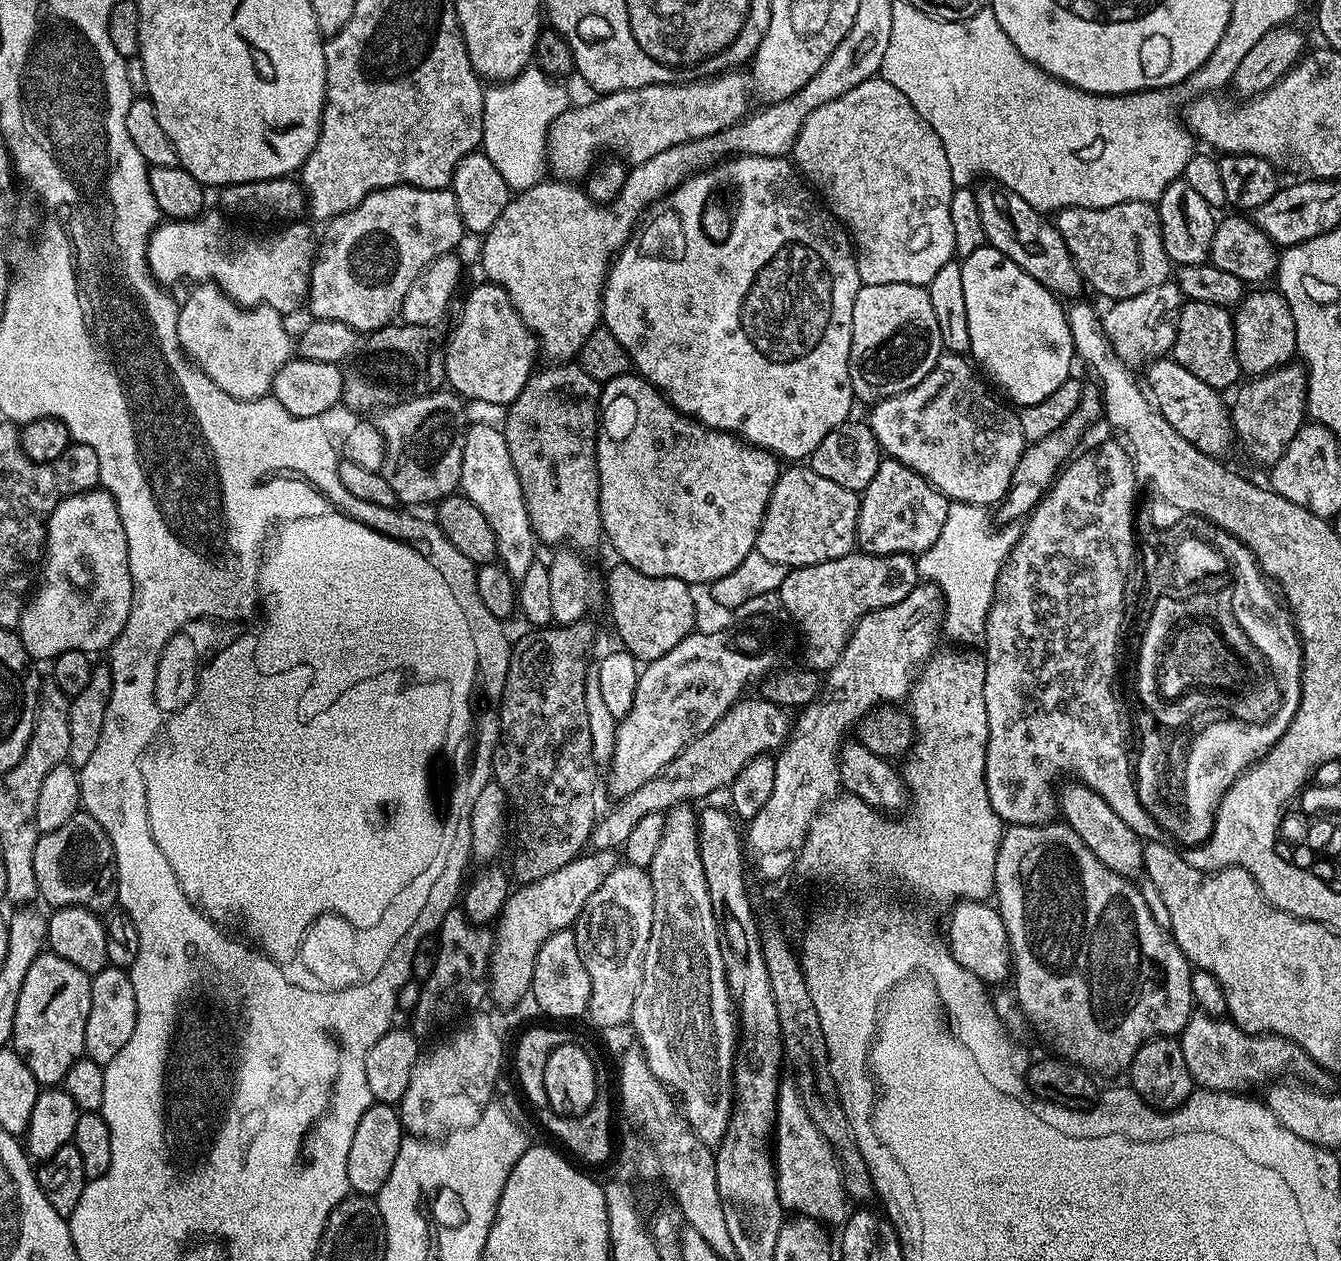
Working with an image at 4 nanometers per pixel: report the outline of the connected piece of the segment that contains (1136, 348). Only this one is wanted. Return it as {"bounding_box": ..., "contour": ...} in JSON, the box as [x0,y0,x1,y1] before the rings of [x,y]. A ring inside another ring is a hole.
{"bounding_box":[1103,282,1186,366],"contour":[[[1167,282],[1162,285],[1154,286],[1153,289],[1145,290],[1142,294],[1137,294],[1125,300],[1117,300],[1111,305],[1113,307],[1107,313],[1103,313],[1104,333],[1106,338],[1112,344],[1112,348],[1116,351],[1116,357],[1122,363],[1129,366],[1147,365],[1149,362],[1164,358],[1171,353],[1174,346],[1174,338],[1180,329],[1180,314],[1186,301],[1180,287],[1174,282]]]}

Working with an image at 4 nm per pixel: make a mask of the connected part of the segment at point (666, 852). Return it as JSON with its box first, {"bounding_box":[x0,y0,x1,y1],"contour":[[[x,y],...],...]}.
{"bounding_box":[630,804,738,1146],"contour":[[[688,804],[668,809],[662,842],[654,854],[654,862],[650,862],[646,870],[654,886],[654,922],[650,942],[644,951],[644,977],[634,998],[630,1028],[640,1039],[639,1051],[643,1052],[654,1078],[684,1099],[682,1115],[693,1134],[704,1144],[716,1146],[726,1134],[732,1116],[732,1069],[738,1051],[738,1017],[724,977],[720,935],[714,906],[710,906],[710,890],[706,890],[706,874],[702,874],[702,858],[698,858],[697,813],[690,809]]]}

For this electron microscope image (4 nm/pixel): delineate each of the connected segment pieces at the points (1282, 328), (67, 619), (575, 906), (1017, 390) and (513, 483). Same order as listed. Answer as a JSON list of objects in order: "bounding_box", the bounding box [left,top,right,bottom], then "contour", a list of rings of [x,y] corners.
[{"bounding_box":[1232,290,1297,378],"contour":[[[1252,290],[1245,295],[1244,299],[1236,305],[1234,309],[1234,315],[1232,317],[1232,325],[1234,326],[1234,350],[1236,351],[1236,357],[1238,358],[1238,366],[1241,373],[1245,377],[1255,378],[1257,376],[1265,376],[1267,372],[1272,372],[1276,368],[1280,368],[1281,365],[1289,363],[1297,355],[1296,351],[1296,331],[1294,330],[1294,314],[1290,314],[1290,306],[1286,302],[1286,298],[1281,296],[1279,291],[1272,290],[1272,292],[1256,292],[1260,290]]]},{"bounding_box":[18,486,132,662],"contour":[[[97,486],[88,492],[79,492],[67,496],[48,519],[48,538],[42,567],[34,584],[34,591],[29,595],[18,625],[18,635],[22,646],[33,661],[51,662],[58,654],[66,650],[82,650],[97,654],[111,649],[113,642],[122,634],[126,618],[132,605],[132,579],[128,565],[128,547],[126,530],[122,530],[122,518],[114,498]]]},{"bounding_box":[489,851,619,1008],"contour":[[[610,851],[586,852],[566,866],[540,878],[534,883],[519,885],[507,898],[506,906],[496,921],[491,966],[489,968],[489,999],[500,1008],[512,1008],[531,993],[534,962],[541,942],[552,933],[567,931],[575,925],[586,902],[619,867],[619,853]]]},{"bounding_box":[960,246,1076,406],"contour":[[[985,246],[963,257],[960,269],[962,291],[966,293],[966,322],[970,322],[970,356],[978,368],[980,363],[979,371],[1002,391],[1008,392],[1007,399],[1013,405],[1034,406],[1042,402],[1042,398],[1050,398],[1050,394],[1054,394],[1054,390],[1073,375],[1072,360],[1076,356],[1076,347],[1070,334],[1065,305],[1060,305],[1063,303],[1055,292],[1030,278],[1026,270],[1010,262],[1006,254],[994,247]]]},{"bounding_box":[459,424,538,582],"contour":[[[476,424],[464,433],[466,446],[462,450],[462,474],[459,491],[490,522],[490,530],[494,530],[494,542],[499,563],[509,572],[513,580],[518,582],[522,574],[538,559],[536,552],[537,529],[530,522],[530,514],[526,510],[524,488],[520,485],[518,470],[514,470],[514,462],[510,458],[510,450],[506,446],[506,438],[499,427],[492,424]]]}]

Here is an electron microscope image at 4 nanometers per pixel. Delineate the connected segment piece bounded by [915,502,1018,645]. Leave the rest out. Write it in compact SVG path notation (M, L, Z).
M949 503L942 534L930 550L915 557L916 575L921 581L940 587L944 595L943 635L956 644L979 645L984 639L988 608L996 595L996 579L1004 559L1016 545L1017 529L1000 528L995 532L983 516L981 505Z

